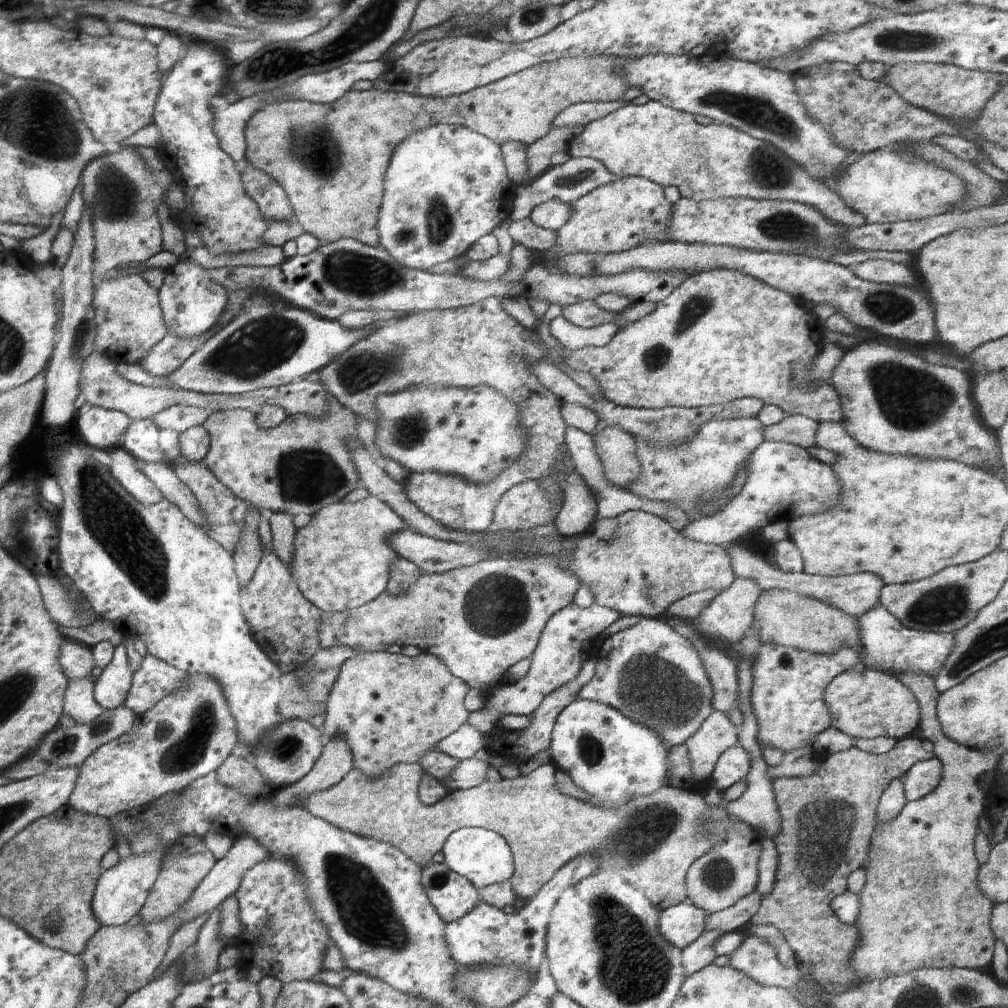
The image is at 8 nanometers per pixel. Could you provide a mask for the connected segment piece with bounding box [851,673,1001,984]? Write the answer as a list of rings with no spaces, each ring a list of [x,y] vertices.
[[[893,673],[892,676],[896,674],[896,678],[900,680],[902,683],[904,683],[913,693],[916,697],[916,700],[919,702],[919,709],[921,712],[921,721],[920,724],[920,730],[922,730],[922,736],[926,740],[930,740],[933,744],[933,756],[936,757],[940,762],[942,762],[942,774],[941,774],[941,781],[939,782],[939,785],[936,789],[934,789],[929,795],[926,795],[925,797],[920,797],[919,799],[916,799],[915,801],[907,801],[907,803],[904,805],[904,808],[901,810],[901,813],[896,816],[896,818],[891,822],[887,823],[886,825],[883,825],[882,827],[876,826],[876,830],[873,832],[873,836],[871,837],[871,844],[870,844],[870,852],[868,852],[868,864],[866,864],[866,882],[862,888],[862,892],[859,894],[859,915],[858,920],[856,922],[857,929],[859,929],[860,934],[860,944],[853,953],[853,958],[851,959],[851,969],[855,972],[855,976],[859,978],[859,980],[856,982],[863,983],[864,981],[874,981],[874,980],[881,980],[881,978],[889,977],[892,973],[898,974],[898,973],[908,973],[910,971],[913,971],[914,969],[922,969],[922,968],[950,968],[952,966],[956,967],[962,967],[965,969],[972,969],[972,970],[989,970],[991,960],[993,959],[993,952],[995,949],[995,943],[996,940],[994,938],[994,935],[992,934],[991,928],[990,928],[990,915],[993,909],[993,902],[989,901],[982,893],[978,890],[976,877],[977,872],[980,870],[980,864],[978,863],[978,860],[976,859],[976,856],[974,855],[974,839],[977,833],[977,828],[979,827],[978,819],[982,816],[982,814],[987,812],[987,800],[986,795],[983,793],[977,785],[977,777],[981,775],[982,773],[990,773],[994,771],[997,768],[997,764],[999,763],[999,758],[1001,757],[1001,754],[996,754],[993,752],[988,751],[981,751],[978,749],[969,749],[968,747],[962,746],[961,744],[955,743],[951,738],[948,738],[944,731],[942,730],[942,725],[940,724],[940,721],[937,717],[937,698],[940,695],[939,690],[935,687],[934,679],[931,676],[923,675],[923,674],[907,674],[907,675],[898,675],[897,673]]]

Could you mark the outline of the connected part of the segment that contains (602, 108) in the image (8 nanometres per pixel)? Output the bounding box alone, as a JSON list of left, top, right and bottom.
[553,99,630,126]

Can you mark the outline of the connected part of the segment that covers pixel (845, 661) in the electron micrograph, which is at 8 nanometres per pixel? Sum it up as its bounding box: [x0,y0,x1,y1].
[751,643,865,753]

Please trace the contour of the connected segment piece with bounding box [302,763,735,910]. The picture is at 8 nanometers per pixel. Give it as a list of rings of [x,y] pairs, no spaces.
[[[404,763],[390,769],[378,778],[371,779],[357,768],[350,769],[348,776],[342,778],[337,785],[325,791],[320,791],[309,796],[302,804],[310,814],[324,819],[326,822],[349,830],[363,837],[373,838],[390,843],[405,851],[411,859],[422,868],[432,862],[434,856],[444,848],[444,842],[455,830],[462,827],[480,827],[501,834],[511,846],[515,864],[515,872],[510,877],[511,887],[515,895],[520,898],[532,898],[535,892],[540,890],[550,878],[560,872],[562,866],[573,861],[581,855],[595,857],[599,871],[608,875],[622,876],[622,872],[630,872],[628,877],[634,877],[640,864],[658,864],[664,854],[668,854],[668,840],[670,840],[670,884],[666,884],[664,894],[648,894],[662,910],[672,904],[682,903],[686,898],[686,884],[684,876],[686,870],[693,866],[703,854],[713,849],[735,824],[729,815],[723,816],[713,823],[702,823],[699,827],[699,819],[707,811],[709,798],[698,794],[696,791],[687,791],[662,786],[656,792],[645,797],[634,797],[620,809],[608,809],[598,807],[588,801],[581,801],[560,792],[556,786],[557,767],[553,763],[540,765],[529,774],[519,774],[516,778],[502,777],[499,782],[484,781],[471,789],[458,789],[446,793],[436,804],[426,806],[418,796],[418,787],[422,778],[422,770],[419,763]]]

